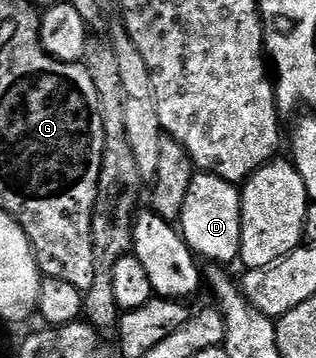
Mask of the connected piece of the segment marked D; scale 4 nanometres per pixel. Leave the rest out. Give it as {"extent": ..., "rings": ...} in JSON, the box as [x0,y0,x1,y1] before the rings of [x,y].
{"extent":[182,172,243,264],"rings":[[[210,172],[196,173],[185,198],[182,222],[183,239],[200,259],[209,258],[213,264],[236,261],[243,247],[243,195],[240,187]]]}

